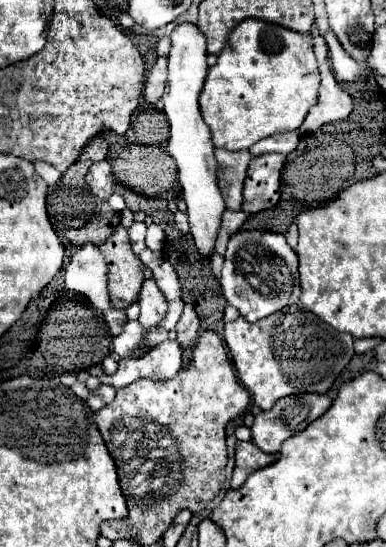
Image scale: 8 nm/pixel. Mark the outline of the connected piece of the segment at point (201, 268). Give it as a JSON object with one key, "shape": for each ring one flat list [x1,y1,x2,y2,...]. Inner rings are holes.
{"shape":[[165,222,161,224,163,230,165,230,165,258,173,264,177,276,179,276,179,282,181,282,181,300,185,304,191,304,201,320,201,328,203,330,215,330,215,332,221,332,223,330,223,310,227,306,225,298,221,296,219,292,219,284,217,284,217,278,213,276,213,270,211,270,211,260,209,258,203,258,201,254,197,254,197,248,195,248,195,242,193,242,193,236,191,234,183,234,179,232,179,228,175,226,175,222]]}

